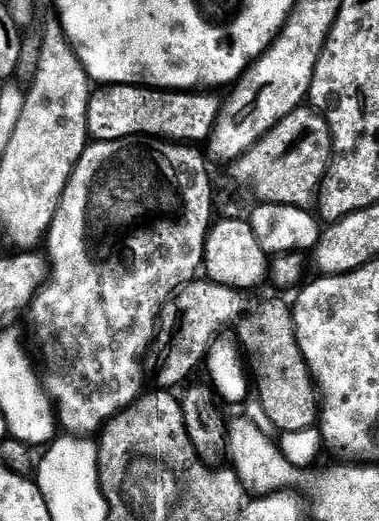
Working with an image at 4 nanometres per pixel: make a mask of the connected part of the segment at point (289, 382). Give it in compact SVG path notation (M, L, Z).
M268 301L252 315L245 316L239 329L238 341L254 382L254 393L271 428L280 429L281 434L313 428L320 420L322 398L316 378L298 347L293 306L289 302L287 305L284 301Z

